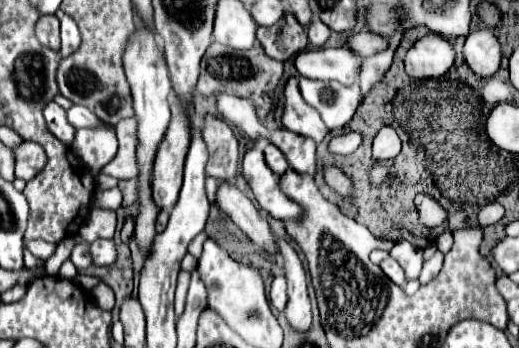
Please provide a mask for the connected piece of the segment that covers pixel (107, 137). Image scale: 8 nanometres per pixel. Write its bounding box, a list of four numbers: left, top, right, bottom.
[71,128,117,176]

